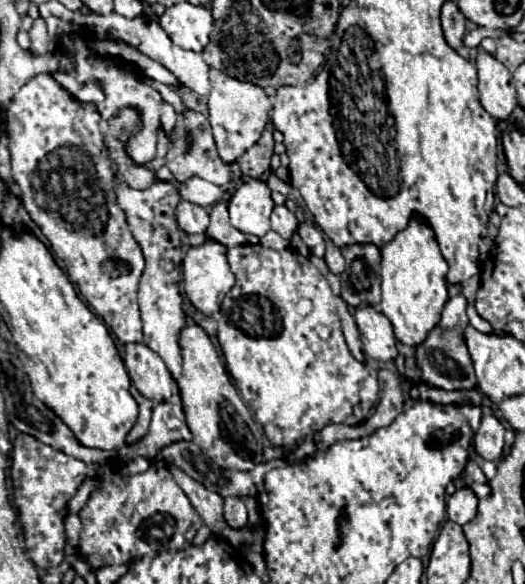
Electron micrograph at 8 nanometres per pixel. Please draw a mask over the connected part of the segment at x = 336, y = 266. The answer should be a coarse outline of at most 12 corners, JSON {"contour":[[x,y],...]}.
{"contour":[[332,243],[326,247],[324,261],[332,273],[344,271],[340,249]]}

